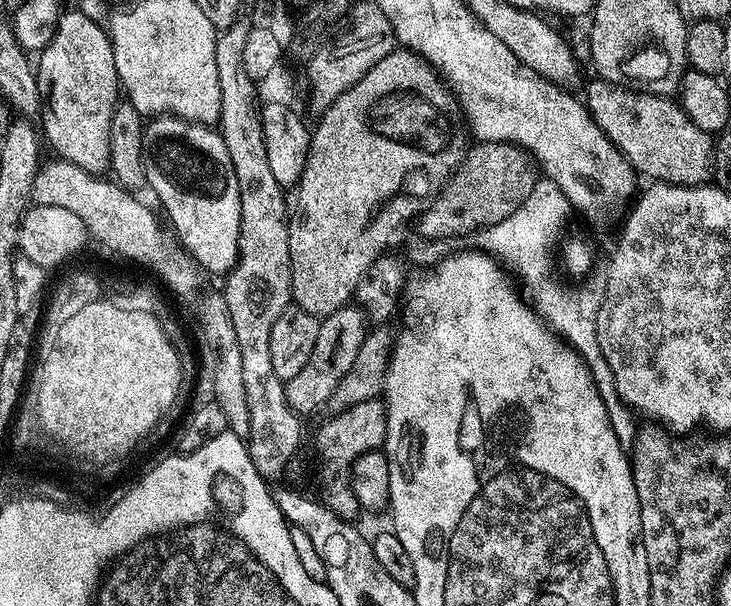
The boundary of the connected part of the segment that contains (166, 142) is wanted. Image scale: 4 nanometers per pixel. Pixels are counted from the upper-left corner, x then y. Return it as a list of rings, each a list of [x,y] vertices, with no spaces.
[[[171,114],[149,119],[142,134],[142,166],[147,187],[152,187],[153,194],[160,199],[165,212],[163,215],[166,220],[168,215],[175,239],[183,244],[205,273],[231,272],[238,258],[240,191],[234,162],[230,162],[230,153],[226,151],[226,142],[222,142],[219,131],[207,124],[195,124]]]

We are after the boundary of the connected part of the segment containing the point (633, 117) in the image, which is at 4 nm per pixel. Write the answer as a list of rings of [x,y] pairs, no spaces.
[[[596,78],[593,81],[588,88],[588,96],[586,95],[586,107],[592,115],[592,121],[600,127],[602,134],[612,145],[630,161],[633,169],[641,177],[649,176],[649,181],[661,184],[704,186],[709,183],[712,176],[713,137],[698,130],[698,126],[690,122],[690,118],[675,99],[656,96],[652,92],[637,92],[635,88],[611,80]]]

